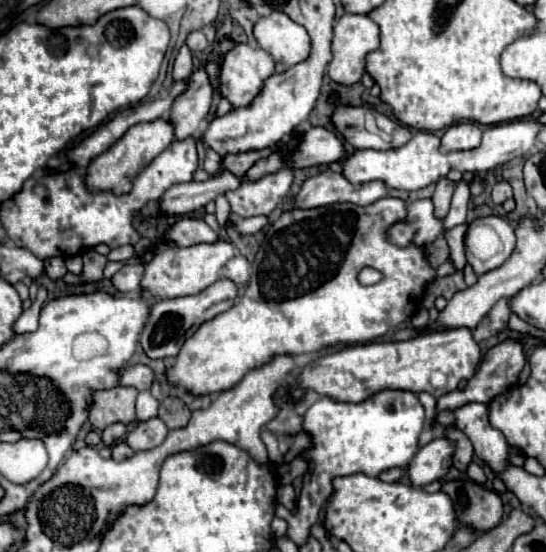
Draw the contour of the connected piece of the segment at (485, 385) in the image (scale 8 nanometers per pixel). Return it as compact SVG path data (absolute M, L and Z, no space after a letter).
M516 340L500 342L498 346L494 346L486 352L478 372L474 374L472 380L468 380L464 390L454 390L454 392L448 392L446 396L438 398L438 412L440 410L456 410L456 408L460 408L462 404L468 404L468 402L486 402L486 404L492 402L498 394L506 392L508 388L512 388L518 382L518 376L520 376L524 364L526 364L526 358L524 358L522 346Z

